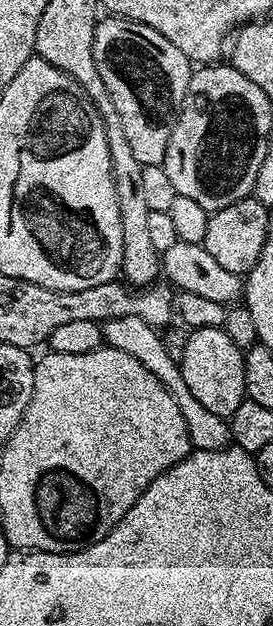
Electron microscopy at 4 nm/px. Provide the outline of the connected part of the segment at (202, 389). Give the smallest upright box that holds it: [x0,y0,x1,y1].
[180,327,247,418]

